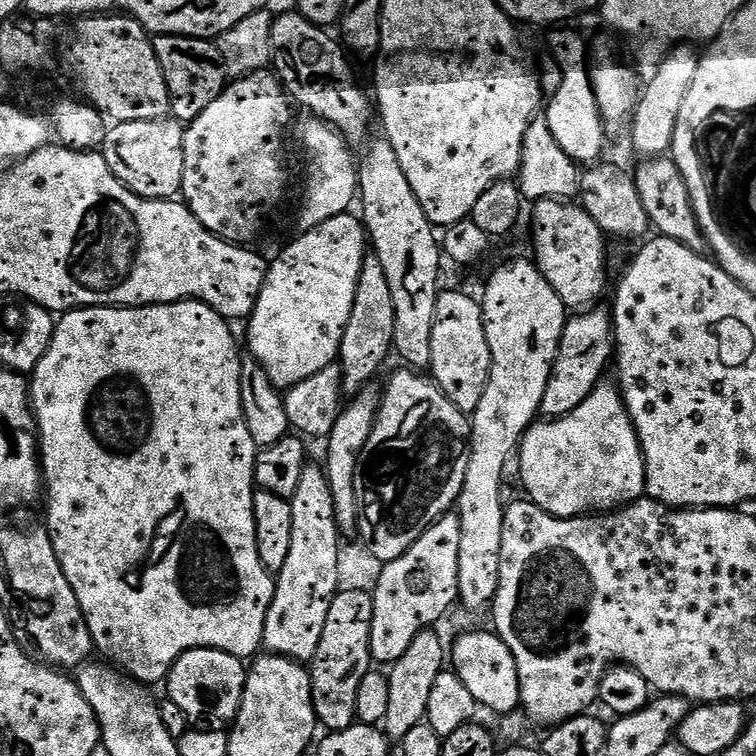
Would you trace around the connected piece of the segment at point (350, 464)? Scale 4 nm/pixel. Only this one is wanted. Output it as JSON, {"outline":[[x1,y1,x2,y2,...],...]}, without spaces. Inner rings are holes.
{"outline":[[369,386,347,401,334,430,326,438,326,445,328,444,326,471,330,490,334,494,336,525,344,534,355,533,360,522,360,500,356,497,356,467,360,461,362,450,370,438,372,428,376,425,376,414,380,411,381,393,377,389,375,392,374,389,375,387]]}

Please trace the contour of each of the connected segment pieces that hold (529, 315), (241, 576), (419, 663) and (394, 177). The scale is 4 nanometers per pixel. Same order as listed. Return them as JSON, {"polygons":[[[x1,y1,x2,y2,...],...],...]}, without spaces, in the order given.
{"polygons":[[[531,259,512,260,504,264,488,280,482,295,486,342,490,346,490,374,482,402,470,413,472,434,468,446,466,482,462,482,460,498,454,505,460,517,462,543,458,545,459,603,472,612,491,605,498,590,502,522,506,499,500,493,508,459,517,455,520,442,541,415,542,398,550,382,560,339,566,323,562,298,546,282]],[[179,300,179,301,178,301,178,302,174,302,174,303,173,303,173,304,146,304,146,305,143,305,143,306,101,306,101,307,98,307,98,308,74,308,74,309,72,309,72,311,70,311,70,312,66,312,66,313,63,313,63,315,61,315,61,316,60,316,60,317,59,317,59,320,58,320,58,323,57,323,57,326,56,326,56,332,55,332,55,333,54,333,54,334,53,334,53,335,52,335,52,341,51,341,51,342,50,342,50,346,49,346,49,347,48,347,48,353,46,353,46,355,44,355,44,357,43,357,43,358,41,358,41,359,40,359,40,361,39,361,39,362,38,362,38,366,37,366,37,367,36,367,36,369,35,369,35,370,33,370,33,372,32,372,32,373,30,373,30,403,31,403,31,405,32,405,32,415,33,415,33,416,35,416,35,417,36,417,36,430,37,430,37,433,38,433,38,455,39,455,39,457,40,457,40,471,41,471,41,473,42,473,42,488,43,488,43,491,44,491,44,492,45,492,45,493,46,493,46,500,47,500,47,496,48,496,48,521,46,521,46,527,47,527,47,530,48,530,48,536,49,536,49,537,50,537,50,539,51,539,51,540,52,540,52,545,53,545,53,546,54,546,54,554,55,554,55,555,56,555,56,557,57,557,57,558,58,558,58,562,59,562,59,563,60,563,60,565,61,565,61,566,62,566,62,574,66,574,66,582,70,582,70,590,74,590,74,598,78,598,78,606,82,606,82,614,83,614,83,615,84,615,84,617,85,617,85,618,86,618,86,626,87,626,87,627,88,627,88,629,89,629,89,630,90,630,90,634,91,634,91,635,92,635,92,643,93,643,93,645,94,645,94,648,95,648,95,651,96,651,96,652,97,652,97,653,99,653,99,655,100,655,100,652,101,652,101,654,102,654,102,655,104,655,104,656,109,656,109,658,108,658,108,657,104,657,104,658,107,658,107,659,108,659,108,660,109,660,109,661,111,661,111,663,112,663,112,664,113,664,113,665,115,665,115,667,117,667,117,668,119,668,119,669,120,669,120,671,121,671,121,672,123,672,123,673,125,673,125,674,127,674,127,675,129,675,129,676,131,676,131,677,132,677,132,679,134,679,134,680,138,680,138,681,140,681,140,683,141,683,141,684,143,684,143,685,145,685,145,686,153,686,153,685,152,685,152,684,156,684,156,683,158,683,158,682,159,682,159,680,160,680,160,683,161,683,161,682,164,682,164,681,167,681,167,678,168,678,168,669,169,669,169,668,171,668,171,667,172,667,172,664,173,664,173,663,174,663,174,662,175,662,175,661,176,661,176,660,177,660,177,658,179,658,179,656,181,656,181,654,182,654,182,653,184,653,184,652,189,652,189,651,190,651,190,650,194,650,194,649,195,649,195,648,217,648,217,649,218,649,218,650,222,650,222,651,223,651,223,652,229,652,229,653,230,653,230,654,234,654,234,655,235,655,235,656,238,656,238,657,241,657,241,658,252,658,252,657,255,657,255,656,256,656,256,655,257,655,257,653,259,653,259,652,260,652,260,651,261,651,261,648,262,648,262,645,263,645,263,643,264,643,264,627,265,627,265,626,266,626,266,614,267,614,267,613,268,613,268,611,269,611,269,610,270,610,270,602,271,602,271,601,272,601,272,599,273,599,273,598,274,598,274,590,275,590,275,589,276,589,276,581,275,581,275,579,274,579,274,576,273,576,273,573,270,573,270,572,268,572,268,571,267,571,267,570,266,570,266,566,262,566,262,558,258,558,258,542,257,542,257,541,256,541,256,531,255,531,255,530,254,530,254,485,255,485,255,483,256,483,256,454,257,454,257,451,258,451,258,449,257,449,257,447,256,447,256,443,255,443,255,442,254,442,254,438,250,438,250,430,246,430,246,418,245,418,245,417,244,417,244,415,243,415,243,414,242,414,242,394,241,394,241,393,240,393,240,365,241,365,241,363,242,363,242,355,241,355,241,356,240,356,240,352,239,352,239,350,238,350,238,349,236,349,236,336,235,336,235,334,234,334,234,333,232,333,232,328,233,328,233,325,232,325,232,324,231,324,231,323,229,323,229,321,227,321,227,320,225,320,225,319,224,319,224,317,222,317,222,316,220,316,220,315,218,315,218,313,216,313,216,312,215,312,215,311,214,311,214,309,212,309,212,308,211,308,211,306,209,306,209,304,203,304,203,302,201,302,201,301,200,301,200,300]],[[429,630,418,634,414,642,406,649,406,654,398,658,387,669,386,675,390,682,390,706,386,709,386,718,382,731,389,741,398,742,406,738,406,733,412,727,425,723,428,707,430,706,430,693,438,674,446,670,446,646,440,641,436,630]],[[386,138,379,139,367,145,368,153,358,164,358,200,364,203,362,223,371,251,382,262,382,270,386,270,390,295,394,297,395,355,400,355,409,369,428,370,432,367,434,314,441,287,442,244,437,233,432,233,434,226,426,218,414,190,410,190,406,174,402,174,402,162,398,162,394,146]]]}

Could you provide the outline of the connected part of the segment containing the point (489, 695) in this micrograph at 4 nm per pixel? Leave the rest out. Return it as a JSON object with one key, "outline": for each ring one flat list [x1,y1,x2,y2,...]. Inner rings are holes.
{"outline":[[495,631,470,632,462,635,450,650,450,662,453,671,459,674,473,694,479,707,488,708,490,711,505,716,520,708,521,686,518,678,517,662]]}

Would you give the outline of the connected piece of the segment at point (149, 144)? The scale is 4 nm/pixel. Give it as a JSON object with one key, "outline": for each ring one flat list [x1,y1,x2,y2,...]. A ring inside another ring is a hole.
{"outline":[[171,118,163,120,143,120,142,122,116,122,107,129,105,142,102,147,102,155,106,158,106,166,110,166,112,173,122,181,136,196,144,200,171,200,181,195,180,187,182,186,182,142,184,141,185,125,180,121]]}

